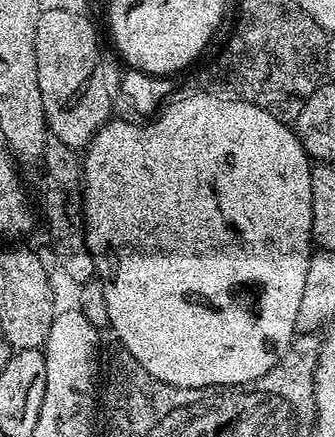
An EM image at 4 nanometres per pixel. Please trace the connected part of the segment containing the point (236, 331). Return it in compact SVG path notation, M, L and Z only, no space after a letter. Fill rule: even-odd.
M194 93L184 99L176 98L168 102L150 121L130 123L127 119L112 118L100 127L97 134L91 138L85 148L85 154L81 159L83 173L83 230L87 233L87 248L95 262L95 274L98 282L103 285L105 293L105 309L109 309L109 327L115 330L115 335L120 339L122 350L128 351L132 357L142 365L157 381L177 385L178 387L224 387L234 383L248 383L258 379L273 365L277 365L280 357L291 347L291 341L297 334L297 309L301 309L301 292L305 290L305 273L309 273L309 261L313 254L313 236L311 233L311 169L312 160L303 147L303 142L290 126L287 127L280 116L261 109L252 103L243 103L239 99L220 99L217 95L204 95Z

